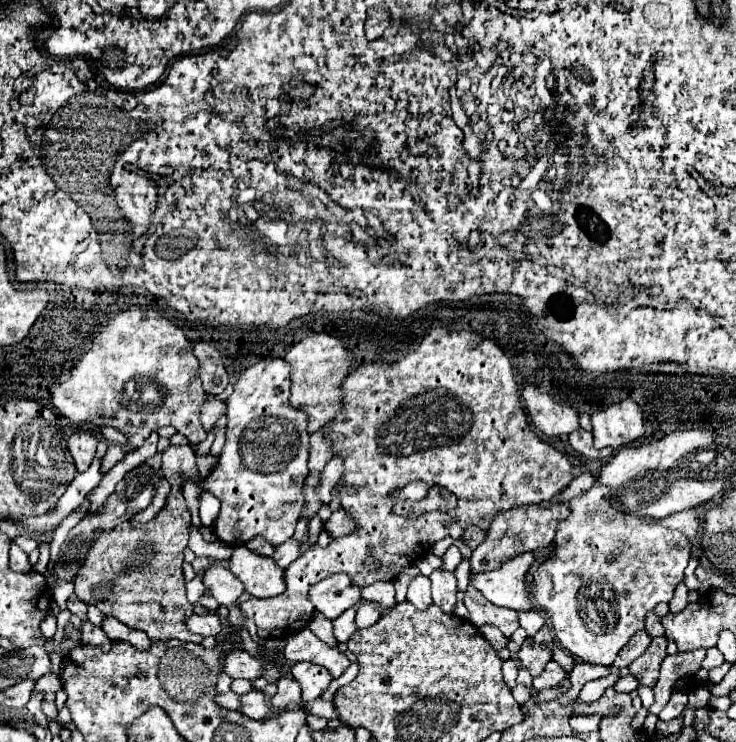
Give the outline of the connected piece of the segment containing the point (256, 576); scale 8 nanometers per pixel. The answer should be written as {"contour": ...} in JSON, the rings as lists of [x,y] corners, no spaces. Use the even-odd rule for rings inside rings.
{"contour":[[[246,546],[234,548],[234,554],[228,560],[228,570],[244,584],[244,590],[254,598],[278,596],[286,588],[284,570],[280,570],[272,558],[258,556]]]}

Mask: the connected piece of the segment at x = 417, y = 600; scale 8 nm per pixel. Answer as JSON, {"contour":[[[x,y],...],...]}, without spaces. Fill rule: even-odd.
{"contour":[[[416,576],[408,584],[408,598],[410,604],[414,604],[418,610],[426,610],[432,604],[430,596],[430,578],[426,576]]]}

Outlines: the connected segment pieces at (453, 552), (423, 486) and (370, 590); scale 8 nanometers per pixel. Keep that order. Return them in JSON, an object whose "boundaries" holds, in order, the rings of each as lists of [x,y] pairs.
{"boundaries":[[[[450,546],[450,548],[446,550],[446,554],[442,556],[442,566],[440,566],[440,570],[454,572],[454,570],[456,570],[456,566],[460,564],[460,560],[462,560],[462,556],[460,556],[460,550],[458,550],[456,546]]],[[[410,482],[406,488],[400,488],[394,496],[396,496],[396,500],[422,500],[422,498],[426,498],[430,488],[432,488],[432,484],[428,484],[428,482]]],[[[376,582],[366,588],[362,588],[362,600],[366,602],[376,602],[380,604],[382,610],[392,608],[394,602],[394,584],[392,582]]]]}

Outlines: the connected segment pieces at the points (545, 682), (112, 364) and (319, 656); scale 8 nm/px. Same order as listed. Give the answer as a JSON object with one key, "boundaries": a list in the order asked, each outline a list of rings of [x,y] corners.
{"boundaries":[[[[548,662],[544,672],[534,678],[534,690],[546,690],[546,688],[560,688],[566,680],[566,672],[558,666],[558,662]]],[[[134,308],[120,312],[116,318],[112,318],[108,326],[94,338],[92,348],[72,368],[68,380],[50,390],[50,398],[56,416],[68,418],[74,426],[112,426],[120,430],[134,448],[140,448],[150,432],[162,426],[174,426],[190,440],[192,450],[196,450],[198,444],[206,440],[206,430],[200,422],[200,408],[206,402],[208,394],[204,392],[198,378],[198,360],[192,354],[192,344],[178,326],[162,318],[156,310]]],[[[302,628],[287,638],[284,658],[292,664],[302,661],[320,664],[328,668],[334,678],[338,678],[350,666],[350,660],[345,653],[340,652],[338,647],[329,647],[318,640],[310,628]]]]}

